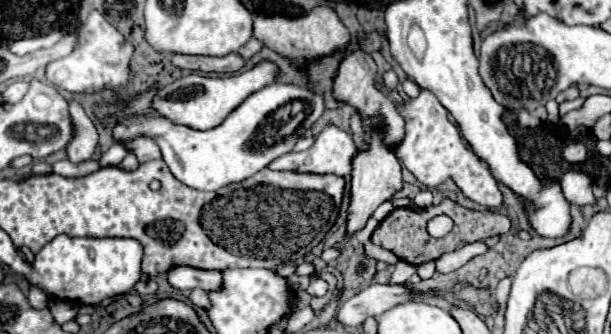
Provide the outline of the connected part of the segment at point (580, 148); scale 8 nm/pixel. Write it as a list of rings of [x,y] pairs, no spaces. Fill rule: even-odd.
[[[572,142],[562,150],[562,158],[568,162],[584,162],[588,158],[588,150],[582,142]]]

